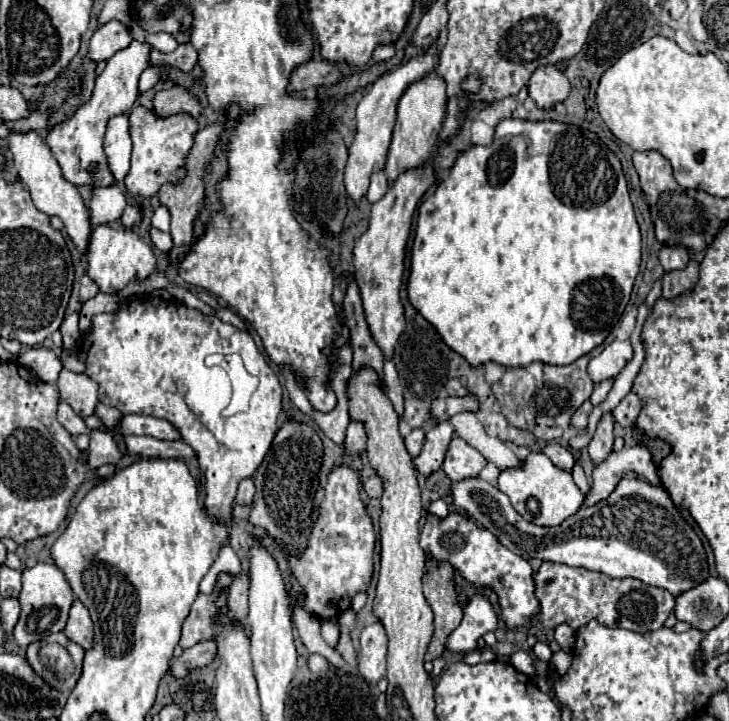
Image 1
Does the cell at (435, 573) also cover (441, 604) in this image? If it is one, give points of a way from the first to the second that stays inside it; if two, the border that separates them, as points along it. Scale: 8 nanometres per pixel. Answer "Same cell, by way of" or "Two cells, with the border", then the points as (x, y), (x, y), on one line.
Same cell, by way of (442, 595)

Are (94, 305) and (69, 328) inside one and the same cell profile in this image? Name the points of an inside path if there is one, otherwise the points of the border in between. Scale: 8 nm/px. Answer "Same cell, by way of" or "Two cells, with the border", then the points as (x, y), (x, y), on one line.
Two cells, with the border (79, 312), (79, 329), (82, 336)

